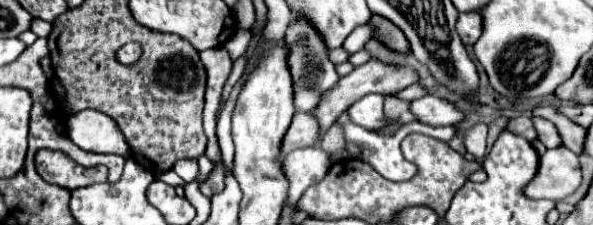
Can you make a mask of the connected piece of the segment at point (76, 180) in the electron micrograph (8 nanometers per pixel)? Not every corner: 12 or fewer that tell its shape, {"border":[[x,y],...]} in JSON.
{"border":[[39,150],[45,182],[75,190],[107,180],[107,168],[85,168],[61,150]]}

